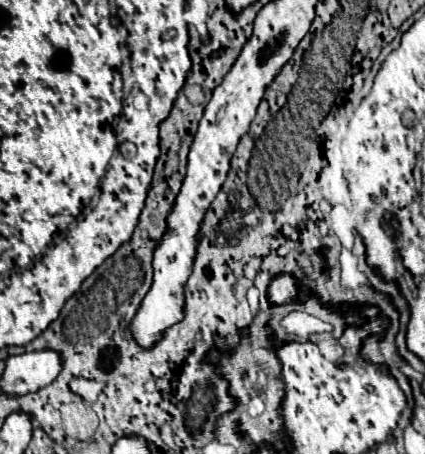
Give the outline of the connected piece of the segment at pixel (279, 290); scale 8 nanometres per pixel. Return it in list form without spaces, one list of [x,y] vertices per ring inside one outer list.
[[[277,275],[269,285],[269,301],[275,305],[283,305],[293,301],[299,295],[295,287],[295,279],[291,275]]]

